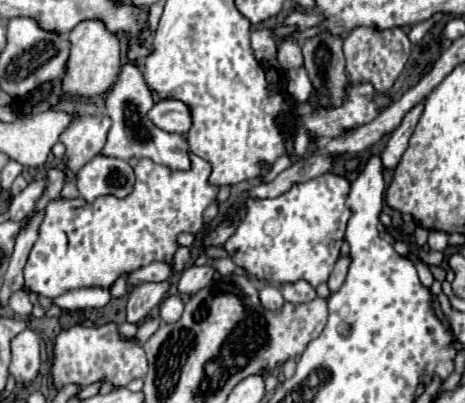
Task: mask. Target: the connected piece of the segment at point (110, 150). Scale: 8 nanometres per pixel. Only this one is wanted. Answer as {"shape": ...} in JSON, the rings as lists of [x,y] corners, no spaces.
{"shape":[[[125,63],[121,67],[121,73],[117,75],[115,85],[111,87],[111,91],[107,93],[107,99],[105,99],[107,115],[111,117],[111,129],[107,133],[107,143],[99,155],[117,157],[117,159],[125,159],[125,161],[129,161],[131,157],[135,157],[135,159],[149,157],[155,163],[169,165],[173,169],[189,169],[187,139],[183,135],[171,135],[171,133],[165,133],[159,127],[155,127],[147,119],[147,111],[153,105],[155,105],[155,99],[143,79],[141,65],[139,63]]]}

